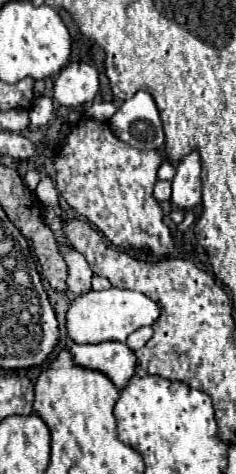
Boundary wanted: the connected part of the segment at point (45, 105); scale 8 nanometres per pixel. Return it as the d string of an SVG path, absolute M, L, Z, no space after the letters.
M39 96L37 104L31 108L29 112L31 116L31 124L47 124L53 116L53 100L49 96Z

